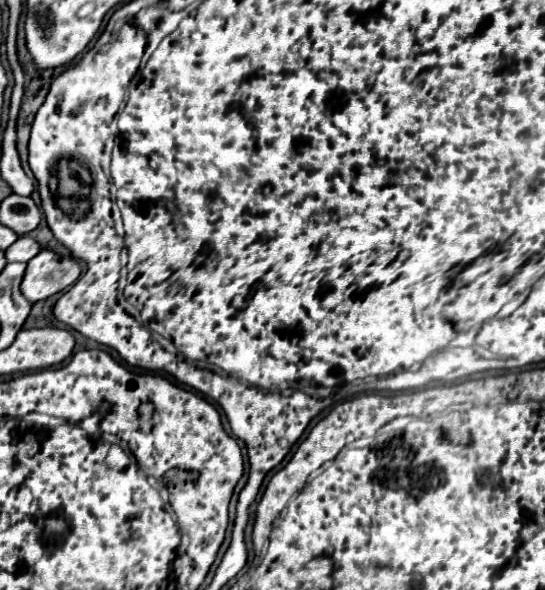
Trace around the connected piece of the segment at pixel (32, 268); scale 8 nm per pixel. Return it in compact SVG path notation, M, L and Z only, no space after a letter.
M42 249L36 257L28 261L22 295L30 301L42 301L50 295L60 293L80 277L80 265L72 257L60 257L54 251Z

